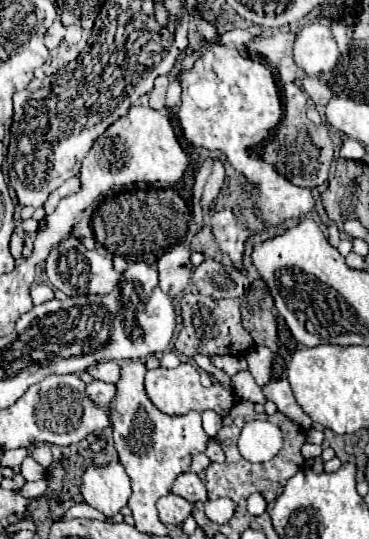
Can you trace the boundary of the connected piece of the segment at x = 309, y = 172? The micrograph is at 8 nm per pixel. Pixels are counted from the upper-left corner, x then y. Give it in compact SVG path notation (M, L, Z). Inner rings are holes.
M296 84L284 86L284 120L278 126L276 138L266 144L262 158L276 166L280 174L284 174L288 180L292 180L296 186L304 188L316 188L326 182L328 170L332 164L332 140L328 134L328 128L324 124L316 126L306 116L306 94Z

